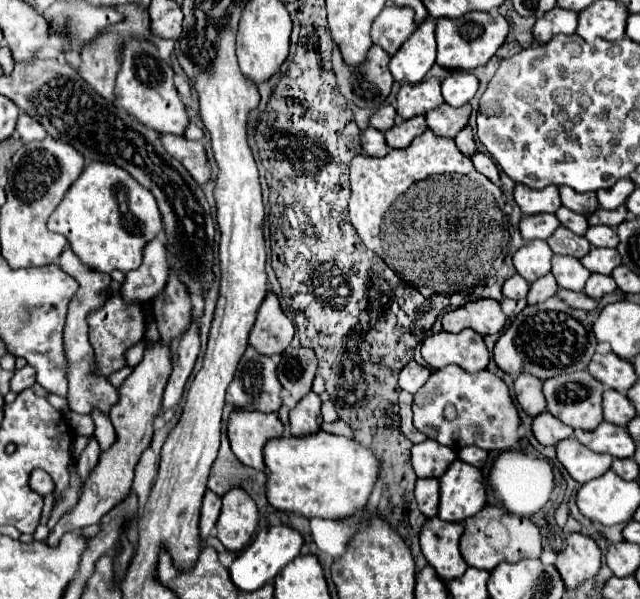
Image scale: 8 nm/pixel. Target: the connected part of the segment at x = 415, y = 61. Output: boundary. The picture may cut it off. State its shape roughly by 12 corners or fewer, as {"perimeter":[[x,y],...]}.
{"perimeter":[[428,16],[390,60],[398,82],[420,82],[436,60]]}

